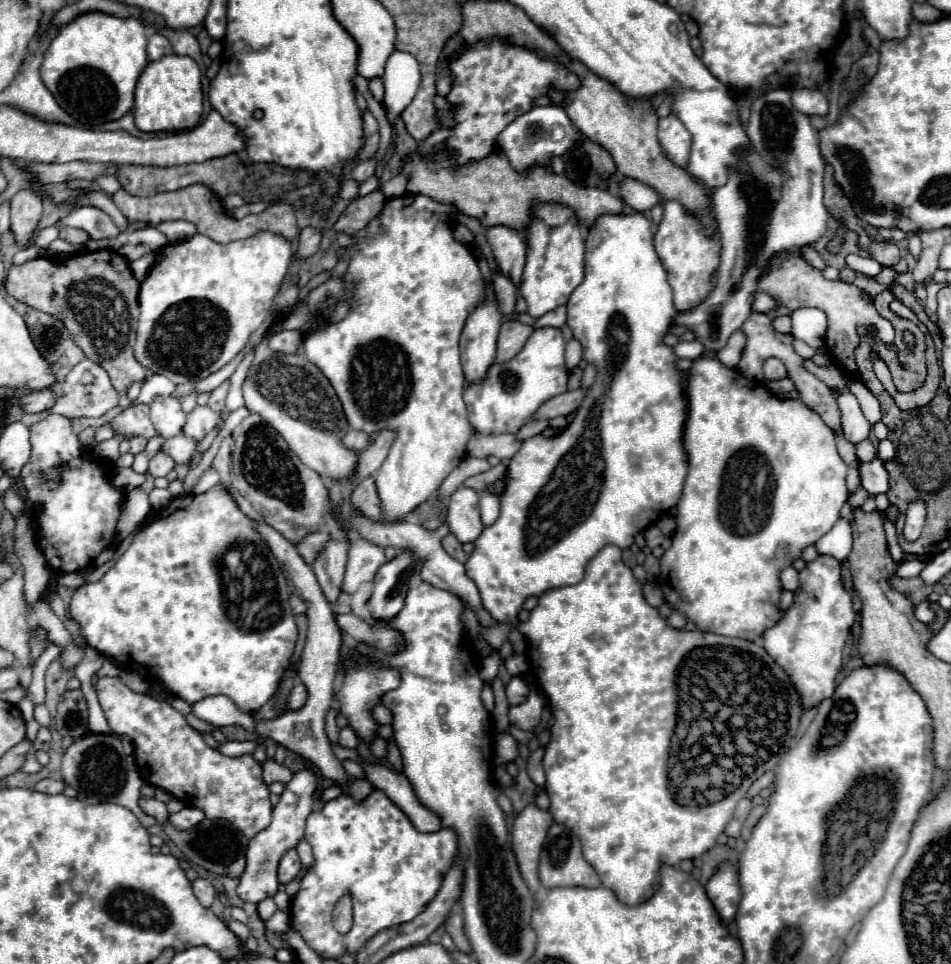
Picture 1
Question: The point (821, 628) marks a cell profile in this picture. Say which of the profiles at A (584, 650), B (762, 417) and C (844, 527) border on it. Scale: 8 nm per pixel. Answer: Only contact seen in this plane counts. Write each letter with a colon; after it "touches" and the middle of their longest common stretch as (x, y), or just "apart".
A: touches (785, 672)
B: touches (772, 626)
C: touches (832, 557)

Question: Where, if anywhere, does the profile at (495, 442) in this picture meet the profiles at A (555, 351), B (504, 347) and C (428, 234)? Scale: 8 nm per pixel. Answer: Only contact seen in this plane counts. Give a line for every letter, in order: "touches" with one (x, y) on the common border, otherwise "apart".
A: touches (492, 434)
B: apart
C: touches (467, 442)

